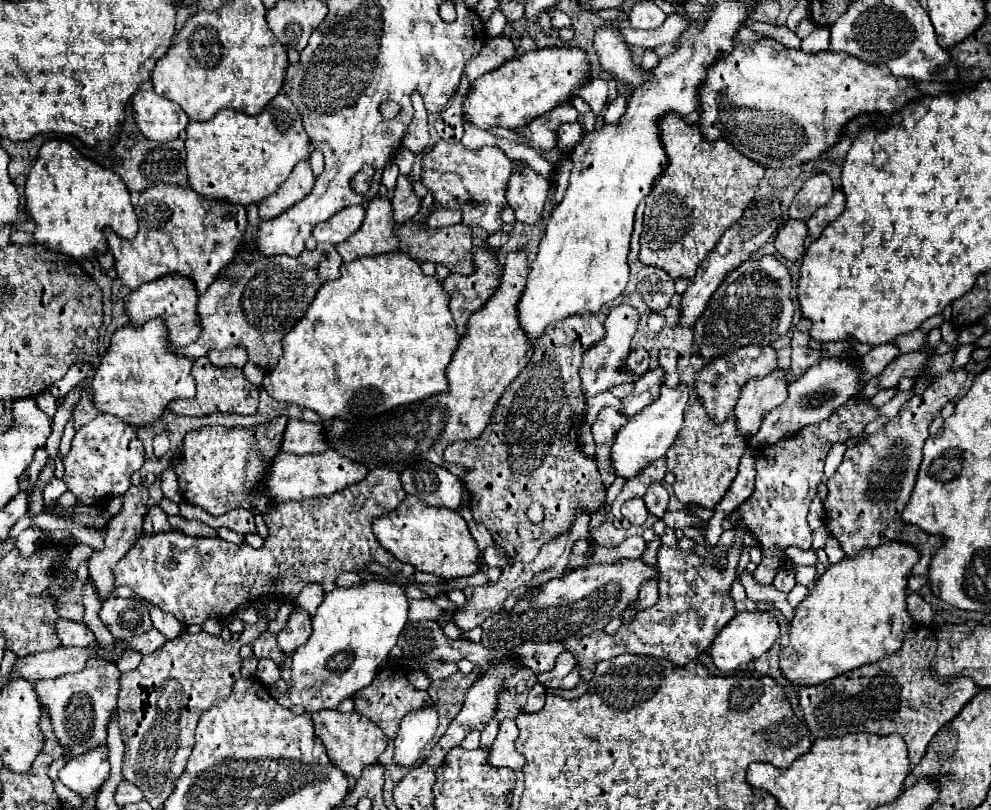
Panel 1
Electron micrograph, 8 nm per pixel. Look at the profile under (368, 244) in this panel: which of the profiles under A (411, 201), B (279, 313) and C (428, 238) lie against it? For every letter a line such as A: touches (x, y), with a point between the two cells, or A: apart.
A: touches (392, 211)
B: touches (339, 253)
C: touches (396, 236)

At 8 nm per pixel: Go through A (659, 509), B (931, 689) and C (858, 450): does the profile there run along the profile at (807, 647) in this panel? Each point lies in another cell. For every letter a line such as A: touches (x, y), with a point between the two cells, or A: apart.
A: apart
B: touches (862, 665)
C: touches (895, 541)

